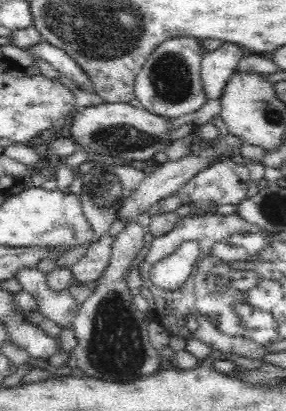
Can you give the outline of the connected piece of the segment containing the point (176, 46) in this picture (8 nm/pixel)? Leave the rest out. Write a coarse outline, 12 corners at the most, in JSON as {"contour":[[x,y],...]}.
{"contour":[[188,36],[161,42],[135,79],[143,109],[163,119],[208,101],[205,53]]}

